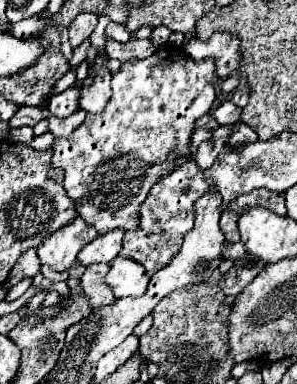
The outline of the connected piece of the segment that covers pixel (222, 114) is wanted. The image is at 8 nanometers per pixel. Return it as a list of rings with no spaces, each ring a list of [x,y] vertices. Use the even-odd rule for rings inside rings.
[[[224,101],[218,109],[214,109],[214,119],[220,123],[220,125],[234,125],[240,121],[240,113],[242,109],[238,105],[234,105],[232,101]]]

